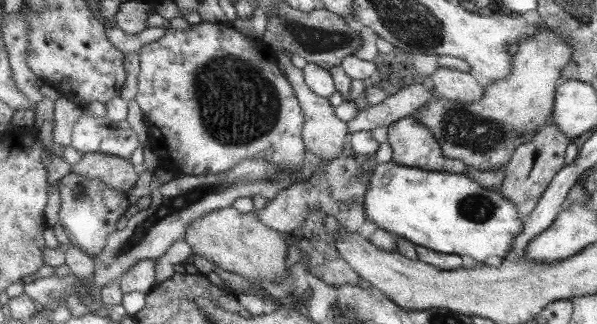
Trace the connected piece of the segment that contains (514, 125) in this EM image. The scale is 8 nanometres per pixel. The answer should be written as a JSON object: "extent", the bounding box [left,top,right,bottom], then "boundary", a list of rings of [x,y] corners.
{"extent":[411,22,572,171],"boundary":[[[539,22],[539,28],[531,36],[522,38],[517,46],[517,52],[512,55],[511,74],[501,81],[487,85],[484,95],[477,102],[465,104],[434,95],[432,100],[411,114],[429,129],[440,145],[443,156],[460,161],[467,169],[493,171],[504,167],[512,159],[517,147],[531,141],[541,128],[551,122],[549,118],[551,110],[554,110],[553,94],[557,93],[555,82],[559,78],[559,72],[571,62],[572,48],[563,37],[556,35],[543,22]]]}

